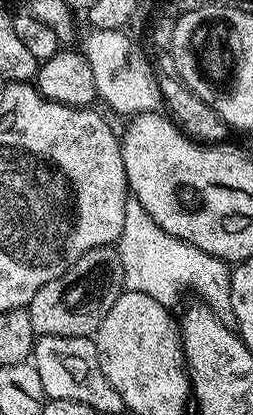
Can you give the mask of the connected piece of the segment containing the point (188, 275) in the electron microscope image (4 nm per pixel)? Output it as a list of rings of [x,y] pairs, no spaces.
[[[132,197],[126,198],[123,213],[123,233],[119,240],[119,250],[123,261],[123,277],[125,287],[130,291],[147,293],[147,297],[155,297],[155,301],[172,304],[173,294],[180,287],[190,287],[198,291],[200,298],[218,313],[229,311],[231,305],[231,267],[211,253],[203,253],[203,249],[195,249],[187,241],[167,233]]]

